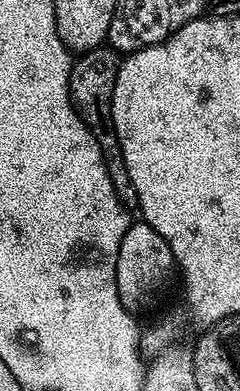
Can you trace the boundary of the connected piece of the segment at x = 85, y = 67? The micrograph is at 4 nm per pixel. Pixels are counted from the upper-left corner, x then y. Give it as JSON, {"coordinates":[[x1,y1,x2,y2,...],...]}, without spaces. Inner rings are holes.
{"coordinates":[[107,45,79,52,70,69,68,92,72,95,72,104,76,106,76,114,82,117,82,121,88,126,90,133,102,149,104,164,110,173,110,185,114,185,114,193,120,199,120,204,129,209,136,209,138,208,138,193,134,193,130,173,126,173,126,161,122,157,116,130,112,127,112,94,121,58,121,52]]}

